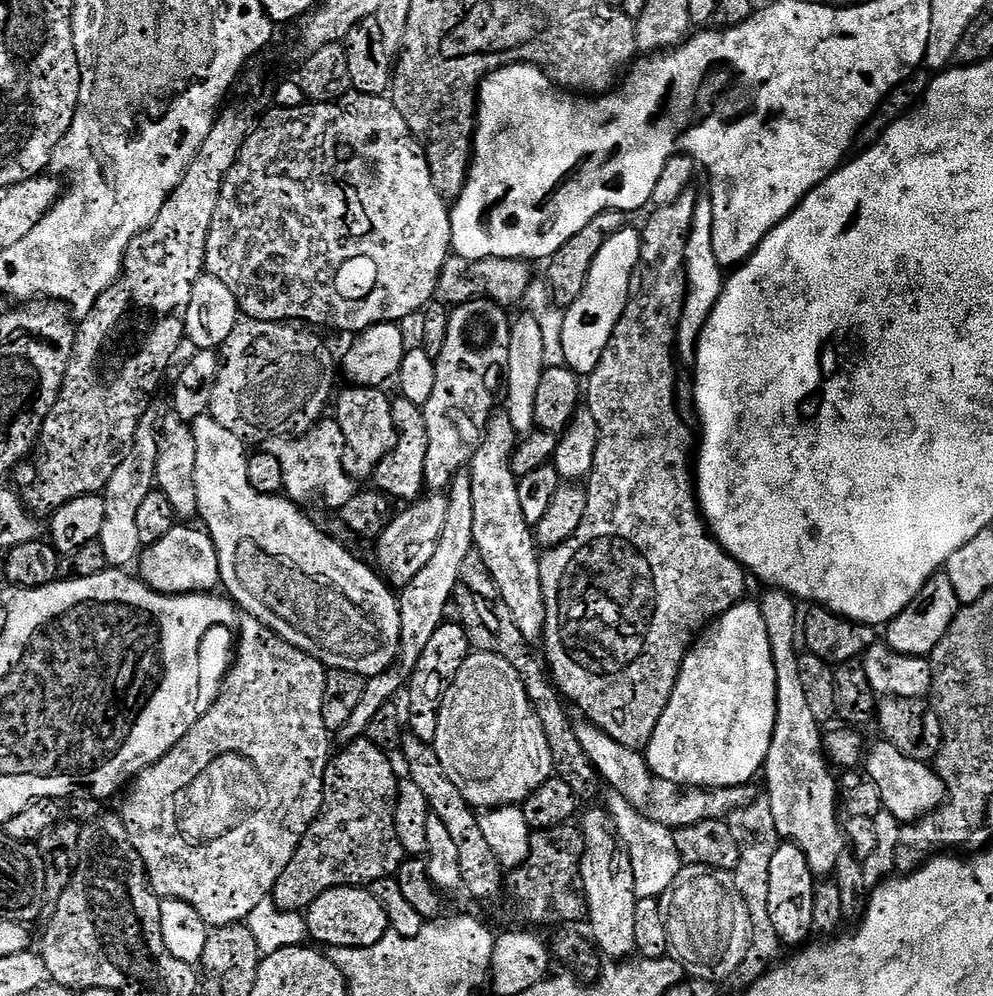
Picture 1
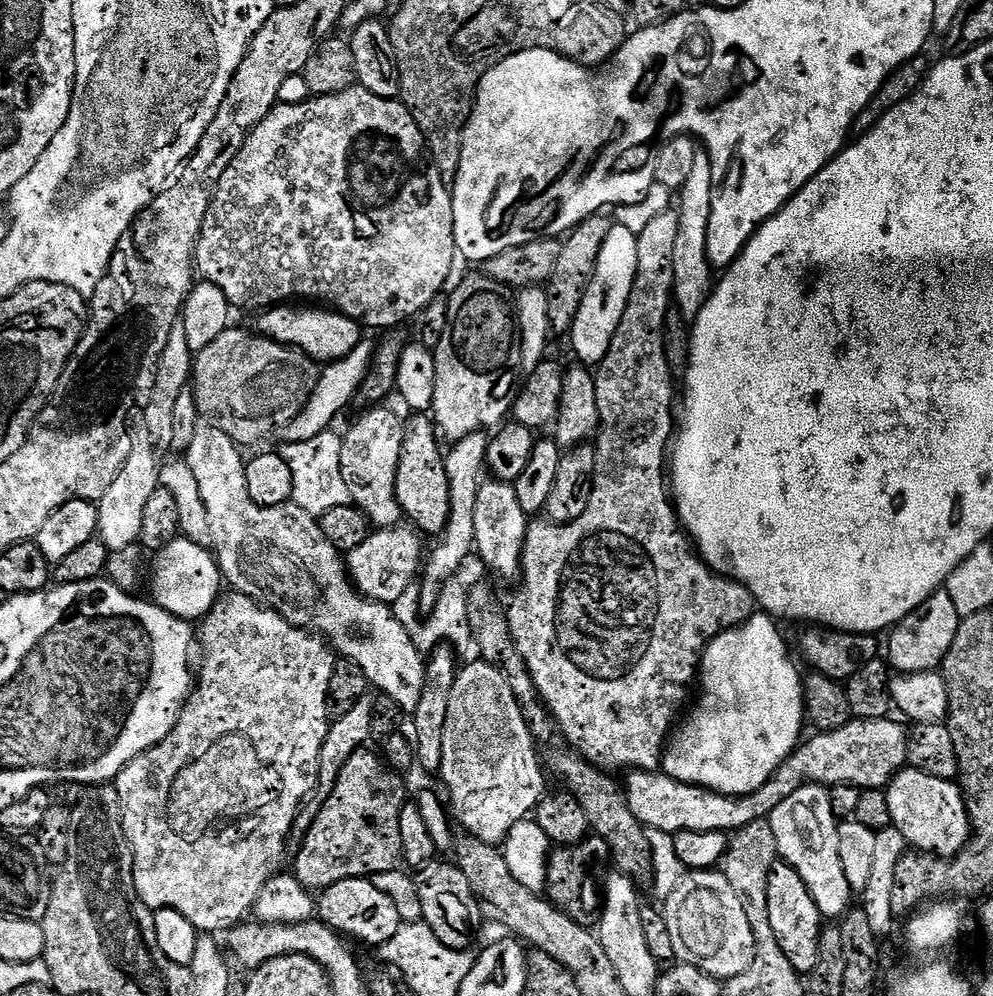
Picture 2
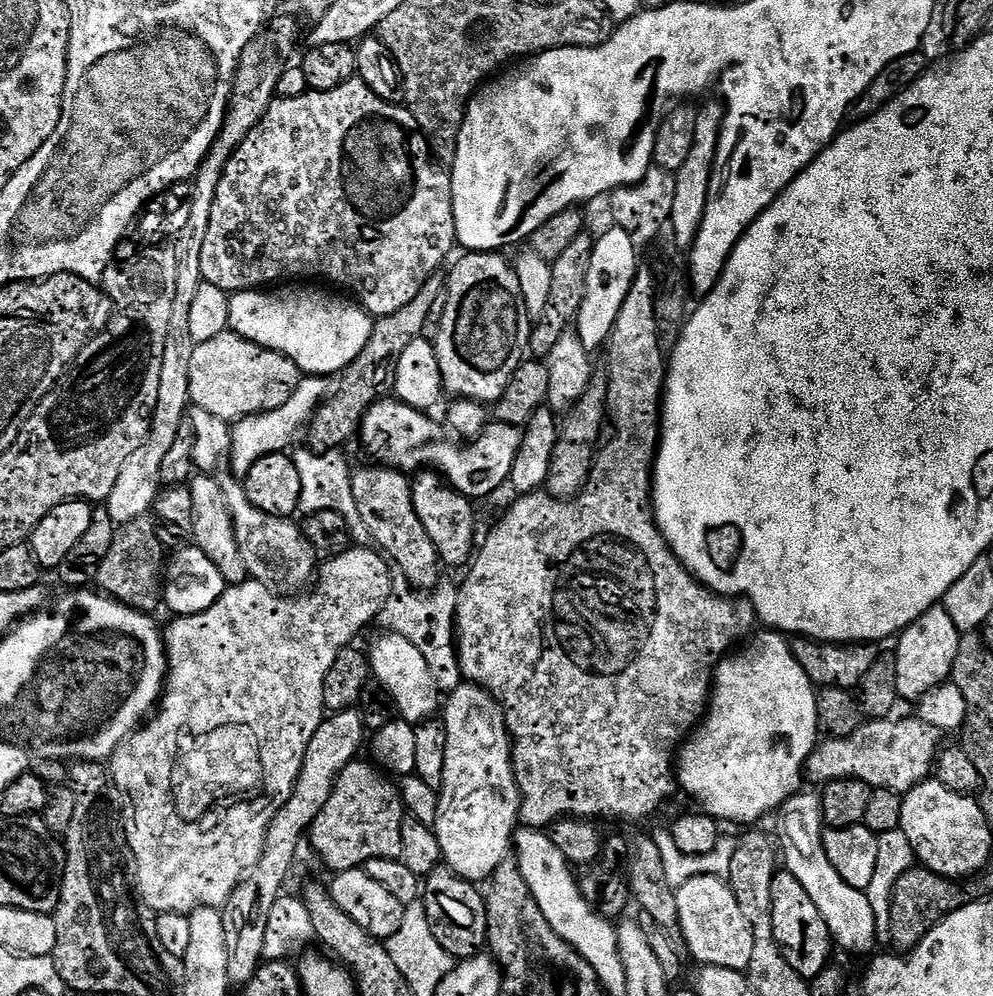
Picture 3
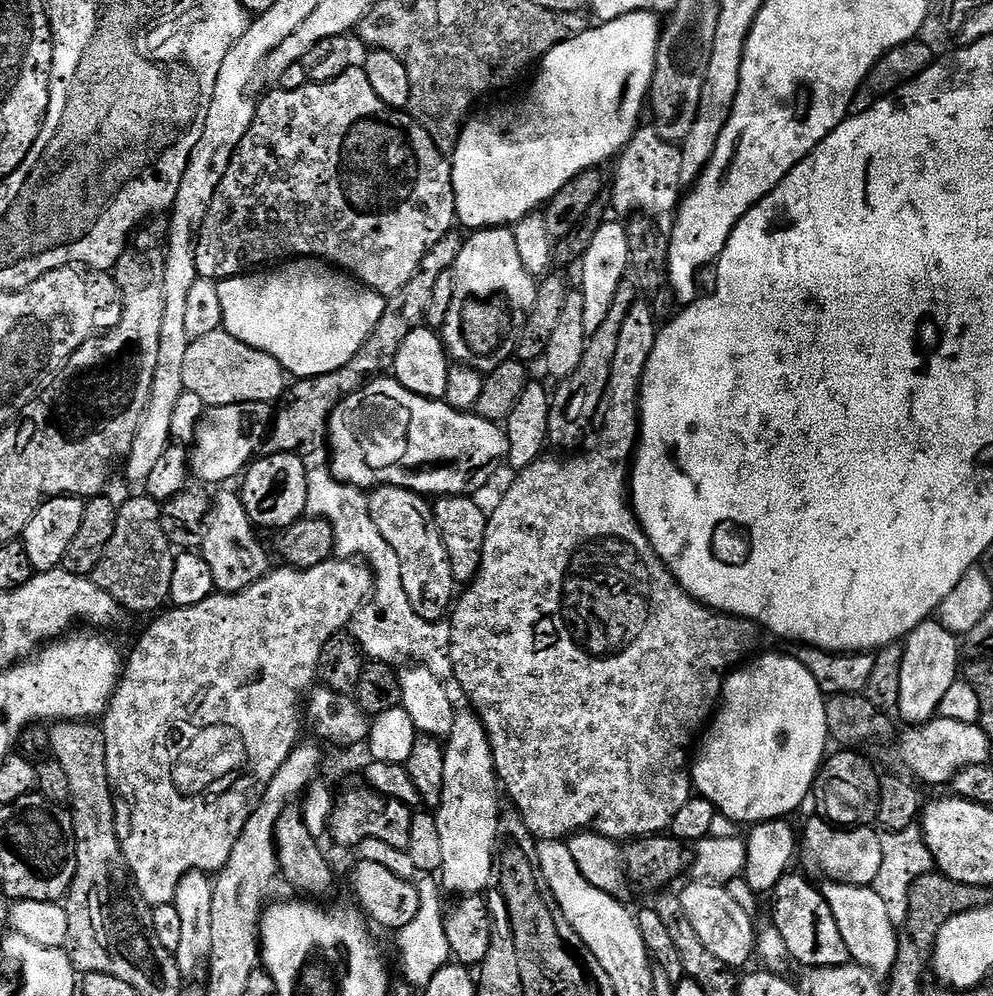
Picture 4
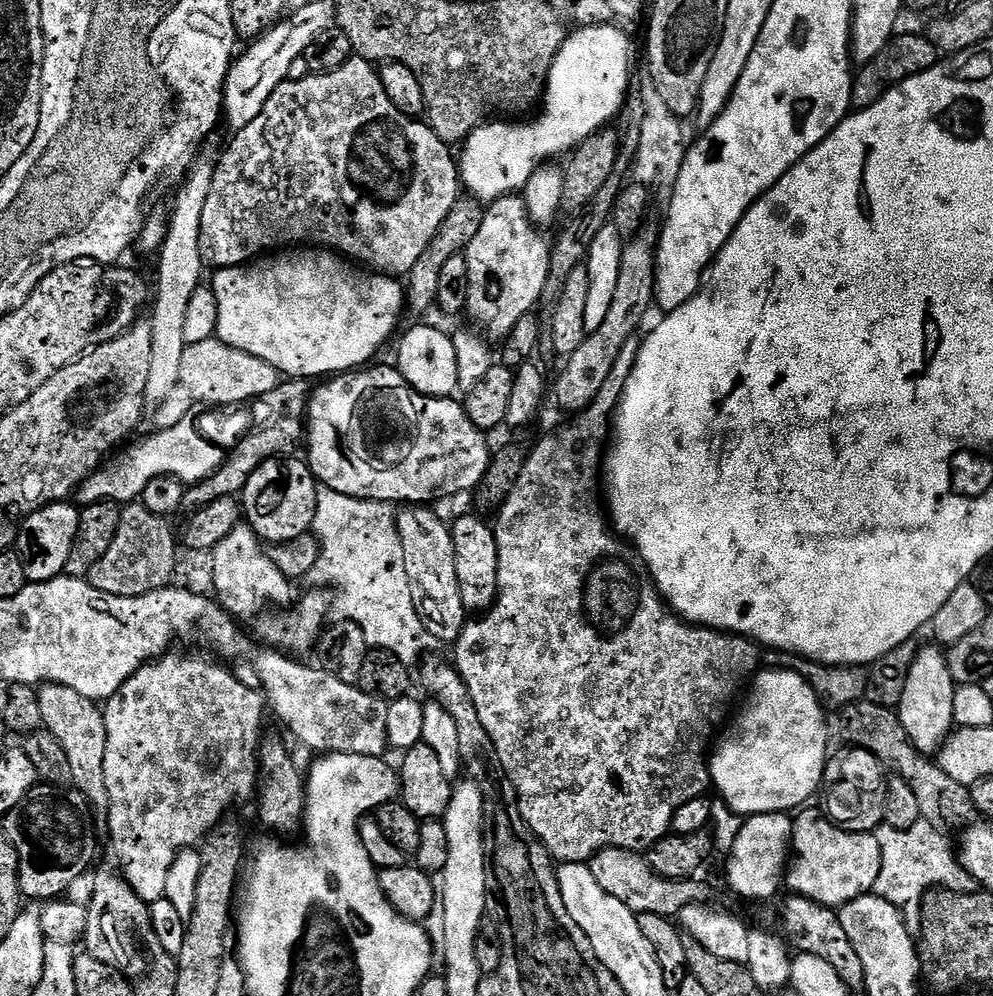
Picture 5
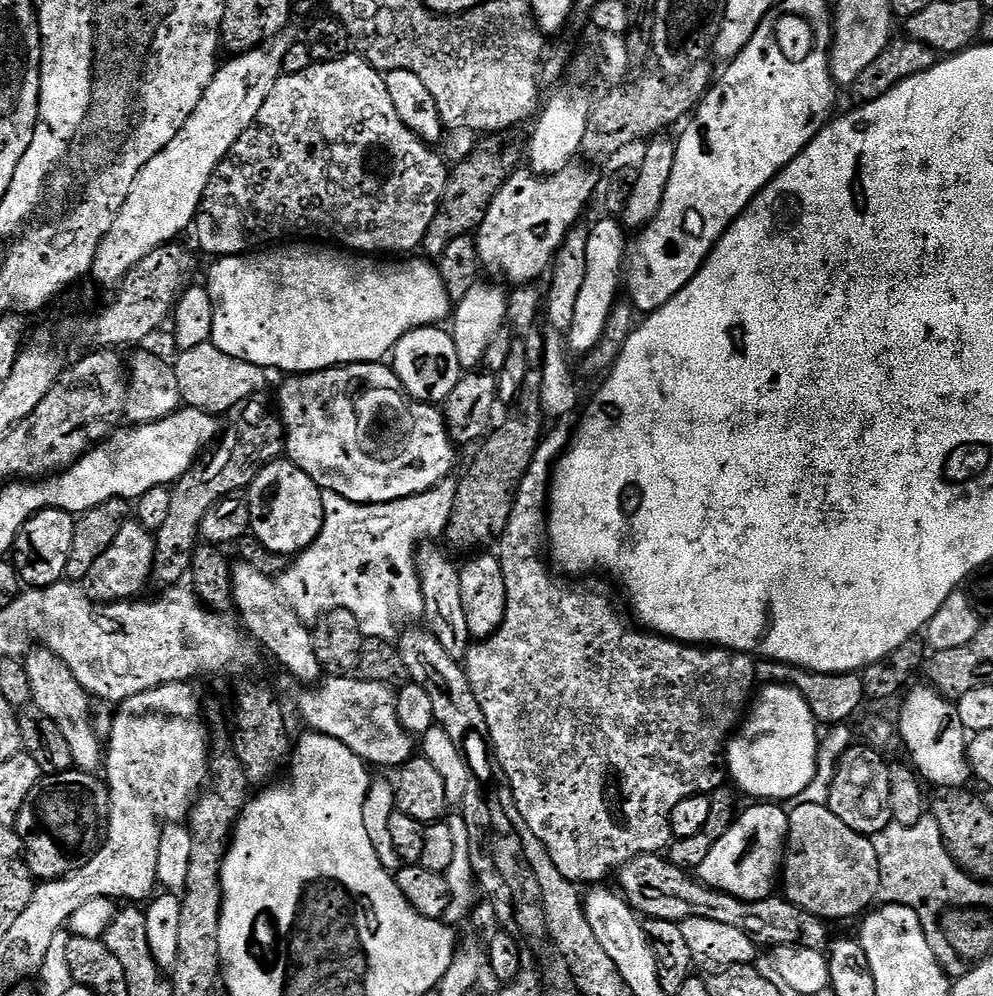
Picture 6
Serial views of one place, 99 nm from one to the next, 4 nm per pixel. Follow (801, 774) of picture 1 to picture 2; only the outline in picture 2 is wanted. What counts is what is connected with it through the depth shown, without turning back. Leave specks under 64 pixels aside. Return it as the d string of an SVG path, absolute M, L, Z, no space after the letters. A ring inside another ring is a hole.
M803 784L772 811L770 823L778 842L779 859L798 870L798 876L806 882L806 890L810 890L810 898L814 898L821 917L843 916L853 903L854 891L847 881L839 853L838 819L831 810L829 789L822 784Z

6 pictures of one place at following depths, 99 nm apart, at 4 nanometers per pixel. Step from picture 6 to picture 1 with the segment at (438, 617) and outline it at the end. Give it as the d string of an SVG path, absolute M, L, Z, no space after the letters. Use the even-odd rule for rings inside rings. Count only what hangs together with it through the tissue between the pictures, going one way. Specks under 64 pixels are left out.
M360 385L348 386L337 395L334 402L334 419L344 435L342 466L355 482L368 479L375 473L376 465L397 444L397 428L394 426L392 400L379 388Z

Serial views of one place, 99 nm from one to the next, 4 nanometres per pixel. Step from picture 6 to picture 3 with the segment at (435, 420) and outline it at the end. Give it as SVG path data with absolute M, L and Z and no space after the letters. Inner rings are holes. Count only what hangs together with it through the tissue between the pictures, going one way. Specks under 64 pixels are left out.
M381 398L371 404L361 418L358 440L364 443L364 448L370 455L377 456L380 459L377 461L383 462L387 467L405 474L416 474L421 470L439 472L452 487L469 498L488 496L511 481L514 460L518 458L524 437L521 429L492 422L481 436L467 441L465 446L455 439L444 440L445 429L440 429L432 418L429 413L406 406L401 400Z

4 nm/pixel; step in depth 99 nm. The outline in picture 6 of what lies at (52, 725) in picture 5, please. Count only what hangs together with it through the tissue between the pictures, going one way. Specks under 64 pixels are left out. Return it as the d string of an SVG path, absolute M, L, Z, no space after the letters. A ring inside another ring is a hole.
M29 647L22 663L26 670L26 678L30 678L32 703L38 706L38 710L42 710L42 714L46 714L46 718L50 718L50 722L54 722L54 726L58 726L58 730L62 730L62 738L66 738L66 743L70 745L70 758L73 765L82 772L99 773L106 760L106 750L93 724L94 706L90 704L92 702L86 689L78 682L78 678L74 678L74 674L66 666L66 662L62 662L62 658L58 654L54 654L46 647Z

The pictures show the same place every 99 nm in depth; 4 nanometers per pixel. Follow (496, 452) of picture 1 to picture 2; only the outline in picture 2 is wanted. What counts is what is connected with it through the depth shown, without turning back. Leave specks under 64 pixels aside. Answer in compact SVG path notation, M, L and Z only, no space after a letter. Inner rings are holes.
M495 478L481 483L478 490L478 502L474 502L475 551L480 552L484 564L502 579L508 580L521 571L520 555L524 553L524 539L530 523L529 513L518 506L518 494L511 483Z

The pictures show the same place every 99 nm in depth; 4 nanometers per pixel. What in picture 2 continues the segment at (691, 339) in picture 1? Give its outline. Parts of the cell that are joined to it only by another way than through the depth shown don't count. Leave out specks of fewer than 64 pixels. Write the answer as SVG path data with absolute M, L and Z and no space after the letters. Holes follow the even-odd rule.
M697 150L694 154L694 166L678 193L678 238L674 241L674 286L672 299L674 308L687 322L695 322L702 306L706 306L712 297L714 287L714 269L706 254L706 234L710 230L710 206L712 205L712 160L707 151Z

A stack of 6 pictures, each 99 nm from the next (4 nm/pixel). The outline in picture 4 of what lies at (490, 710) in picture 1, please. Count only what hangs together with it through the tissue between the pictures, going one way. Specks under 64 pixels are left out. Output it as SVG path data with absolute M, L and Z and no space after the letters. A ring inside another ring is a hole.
M457 711L454 726L446 737L446 778L440 807L434 812L438 834L442 837L442 866L439 875L444 876L443 887L447 891L449 888L452 892L460 892L456 894L461 897L475 896L488 887L492 858L496 851L496 831L502 811L502 785L496 774L488 732L475 711L467 711Z

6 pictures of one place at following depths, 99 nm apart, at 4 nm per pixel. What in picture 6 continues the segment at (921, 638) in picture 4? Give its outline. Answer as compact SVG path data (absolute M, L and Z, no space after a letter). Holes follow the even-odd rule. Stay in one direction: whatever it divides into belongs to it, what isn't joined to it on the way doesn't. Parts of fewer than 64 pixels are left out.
M913 687L903 697L904 705L900 708L900 720L898 719L899 739L902 744L904 740L905 746L912 751L912 767L929 785L937 784L936 788L940 790L963 789L968 784L967 780L973 779L972 767L968 765L969 733L962 726L962 718L955 703L948 697L941 696L935 688L923 687Z

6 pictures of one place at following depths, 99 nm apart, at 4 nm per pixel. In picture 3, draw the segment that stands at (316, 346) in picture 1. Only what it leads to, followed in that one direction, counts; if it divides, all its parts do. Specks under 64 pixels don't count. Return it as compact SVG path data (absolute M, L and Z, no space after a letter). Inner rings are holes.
M231 330L210 338L210 342L195 345L190 354L191 403L206 410L206 414L229 422L278 410L292 397L301 379L299 366L290 358L258 346Z

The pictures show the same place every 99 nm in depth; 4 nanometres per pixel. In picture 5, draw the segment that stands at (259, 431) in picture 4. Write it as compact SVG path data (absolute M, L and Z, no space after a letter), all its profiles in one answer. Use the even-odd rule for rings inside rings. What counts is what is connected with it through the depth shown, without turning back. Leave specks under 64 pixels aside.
M194 404L180 422L167 425L150 438L132 446L127 445L109 457L100 469L77 489L77 501L81 505L104 500L129 504L140 498L147 483L154 478L178 477L186 486L191 486L212 476L224 464L227 453L235 448L240 437L250 431L250 416L247 411L233 411L236 412L233 416L227 416L224 412L227 411L201 409L199 405Z

